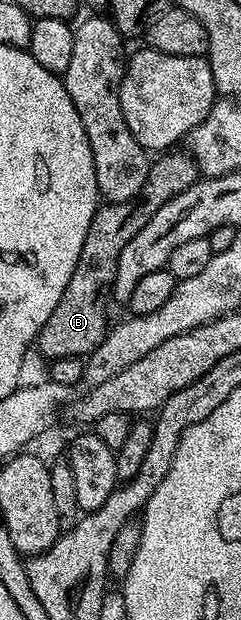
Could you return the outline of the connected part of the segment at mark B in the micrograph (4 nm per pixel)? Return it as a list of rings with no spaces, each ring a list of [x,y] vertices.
[[[166,152],[164,155],[158,156],[161,157],[158,161],[156,158],[150,164],[149,177],[134,197],[126,201],[105,203],[98,208],[97,214],[91,219],[91,227],[87,231],[83,251],[79,251],[79,263],[71,275],[71,283],[67,283],[67,291],[63,295],[63,299],[59,299],[59,307],[55,307],[51,319],[47,319],[47,323],[43,323],[43,327],[37,333],[35,345],[36,348],[41,348],[43,356],[49,357],[48,359],[81,357],[90,353],[95,347],[99,347],[99,343],[103,343],[107,332],[105,296],[110,296],[113,287],[115,267],[119,263],[119,251],[123,251],[123,247],[127,247],[127,243],[131,243],[131,239],[135,235],[139,235],[143,223],[147,223],[147,219],[151,219],[151,215],[155,215],[155,211],[159,211],[159,207],[163,207],[163,203],[167,203],[175,195],[187,191],[187,187],[191,187],[199,180],[197,162],[189,156],[188,152],[177,152]]]

